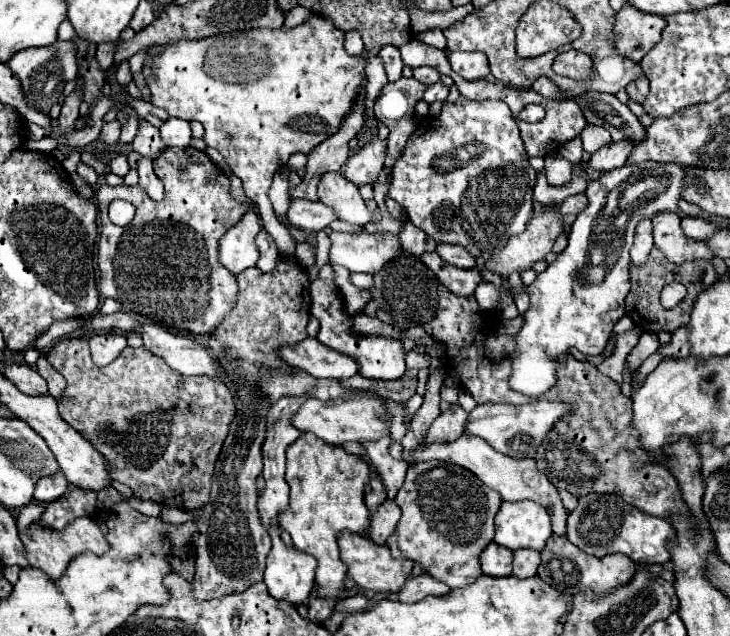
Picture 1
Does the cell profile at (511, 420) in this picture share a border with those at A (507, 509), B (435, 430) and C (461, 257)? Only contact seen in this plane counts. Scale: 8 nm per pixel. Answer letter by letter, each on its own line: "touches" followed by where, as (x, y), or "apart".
A: apart
B: touches (466, 421)
C: apart

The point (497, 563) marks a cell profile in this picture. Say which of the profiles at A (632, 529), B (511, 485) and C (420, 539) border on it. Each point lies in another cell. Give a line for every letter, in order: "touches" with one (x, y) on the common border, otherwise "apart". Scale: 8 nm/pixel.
A: apart
B: apart
C: touches (480, 555)

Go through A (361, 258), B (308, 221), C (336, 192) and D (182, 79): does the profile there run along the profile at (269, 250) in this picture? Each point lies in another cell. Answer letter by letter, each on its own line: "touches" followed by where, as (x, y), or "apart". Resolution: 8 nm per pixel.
A: apart
B: apart
C: apart
D: touches (272, 240)

